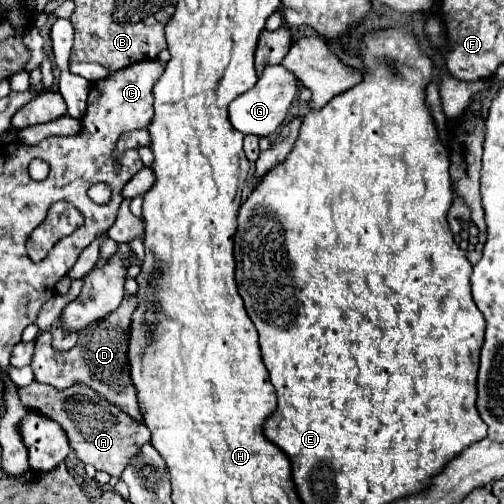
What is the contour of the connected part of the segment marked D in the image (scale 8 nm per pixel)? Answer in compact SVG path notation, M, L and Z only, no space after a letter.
M136 295L126 297L122 305L116 311L112 311L106 319L100 319L98 323L86 327L86 331L82 329L82 333L78 333L78 343L68 353L54 353L50 345L52 343L50 331L42 331L36 339L34 357L30 363L34 377L40 383L48 383L56 389L64 389L74 383L86 383L92 389L96 389L102 397L106 397L110 403L122 407L122 411L126 411L130 417L142 421L138 401L136 401L136 389L132 385L128 363L126 363L130 315L136 309L136 305L138 305Z

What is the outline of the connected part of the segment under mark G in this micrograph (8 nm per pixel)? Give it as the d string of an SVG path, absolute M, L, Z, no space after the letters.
M268 65L262 73L262 77L256 81L256 85L246 91L242 97L234 99L230 103L230 123L234 129L238 129L244 135L260 135L266 137L278 129L278 125L284 121L290 103L294 101L298 91L298 79L294 73L284 69L282 65Z

